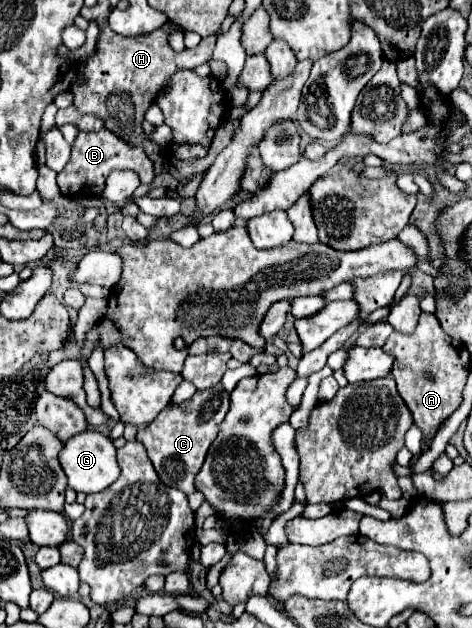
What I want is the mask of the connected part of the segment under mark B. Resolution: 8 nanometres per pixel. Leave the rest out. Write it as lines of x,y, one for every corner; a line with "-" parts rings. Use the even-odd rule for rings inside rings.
100,130
100,132
92,132
92,134
84,134
78,132
78,138
72,144
72,156
70,162
66,164
66,168
58,174
58,186
60,192
64,196
72,196
72,194
84,194
84,196
100,196
104,192
106,186
106,178
114,172
114,170
132,170
140,176
142,184
150,184
154,180
154,172
152,172
152,160
144,154
144,150
136,150
128,144
124,144
124,140
116,138
110,130

